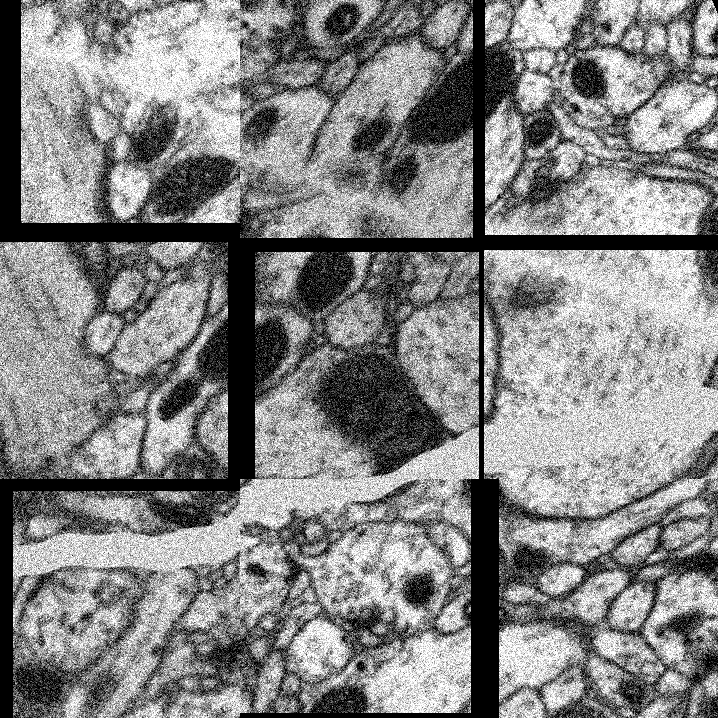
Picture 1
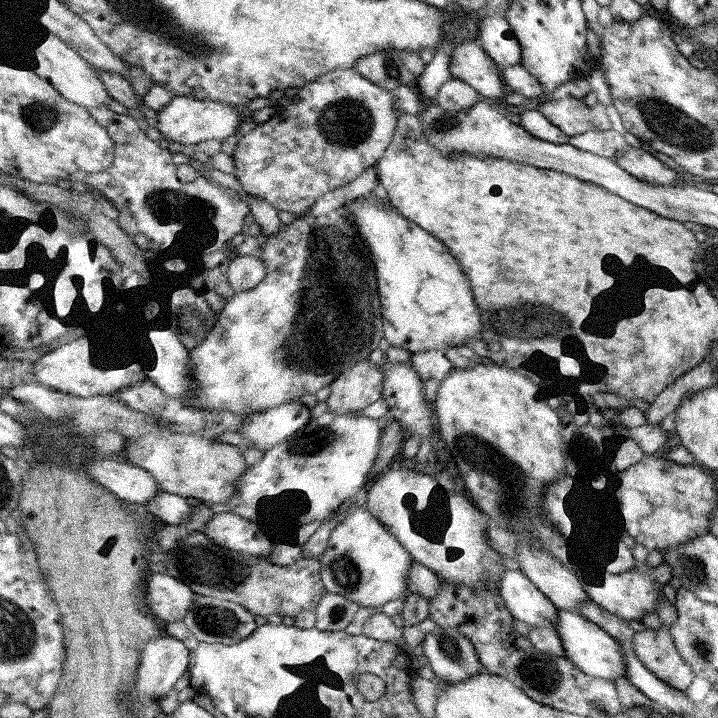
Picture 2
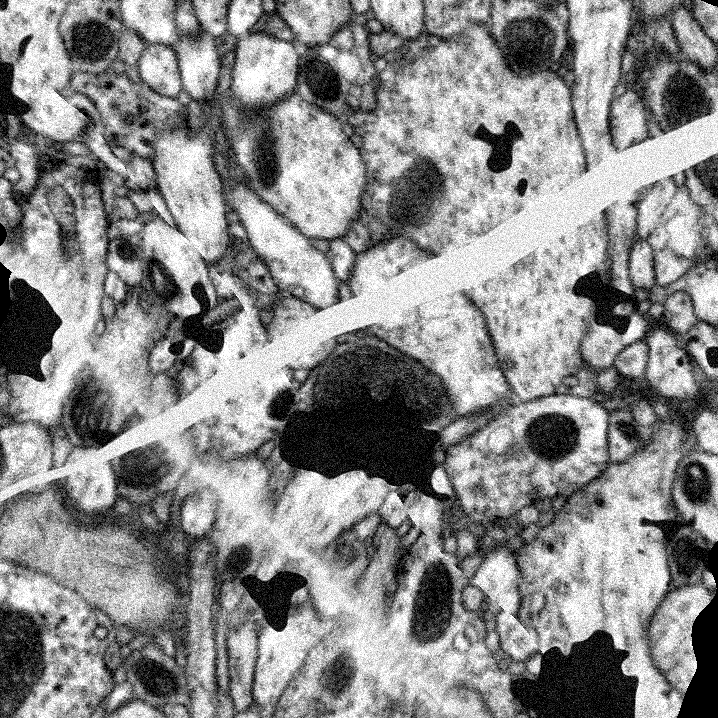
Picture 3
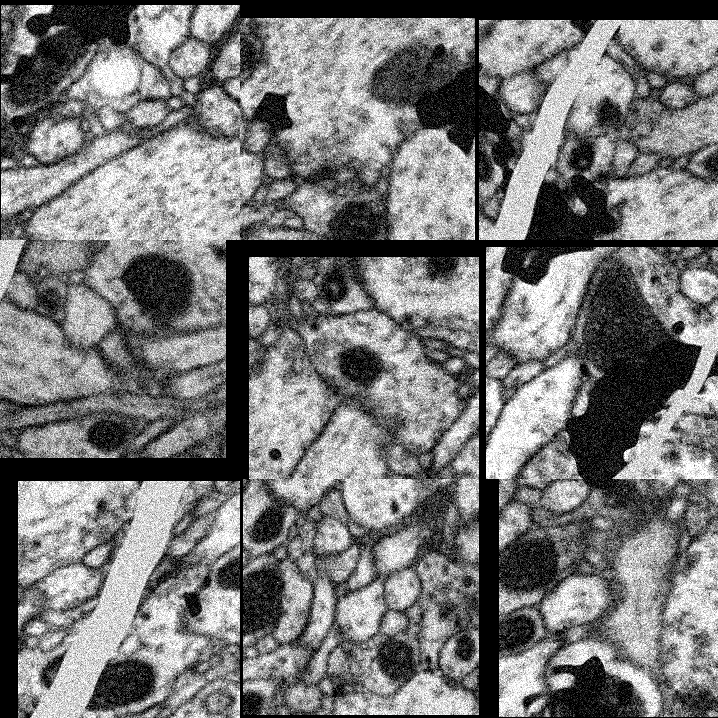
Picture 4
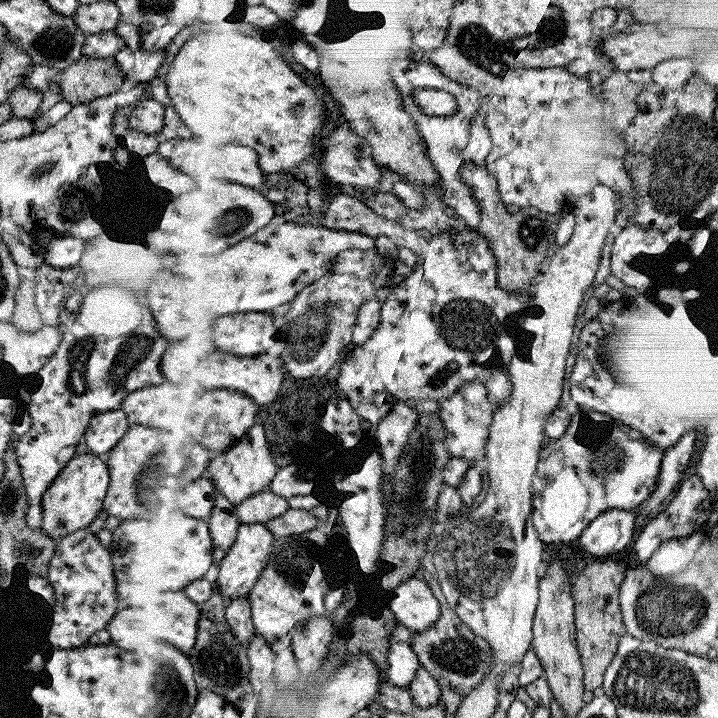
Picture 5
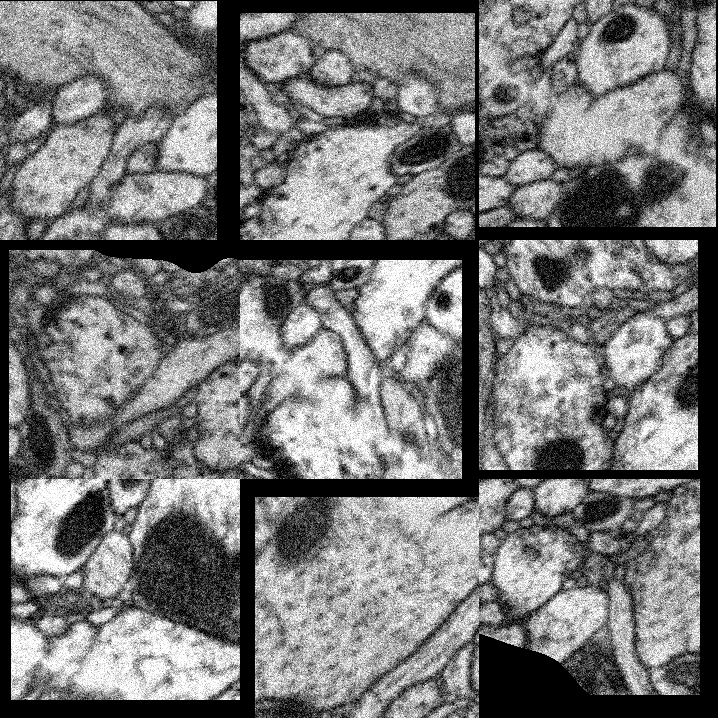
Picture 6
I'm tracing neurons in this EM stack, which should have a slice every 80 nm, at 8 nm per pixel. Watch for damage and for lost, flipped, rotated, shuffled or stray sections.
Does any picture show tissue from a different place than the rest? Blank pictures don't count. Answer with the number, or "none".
5

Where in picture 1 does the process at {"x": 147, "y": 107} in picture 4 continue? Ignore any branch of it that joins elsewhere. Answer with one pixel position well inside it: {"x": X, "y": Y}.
{"x": 630, "y": 552}

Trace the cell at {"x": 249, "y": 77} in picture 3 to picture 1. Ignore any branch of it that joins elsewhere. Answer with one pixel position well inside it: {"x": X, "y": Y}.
{"x": 532, "y": 91}

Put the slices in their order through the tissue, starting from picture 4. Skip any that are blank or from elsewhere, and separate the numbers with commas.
4, 3, 2, 6, 1

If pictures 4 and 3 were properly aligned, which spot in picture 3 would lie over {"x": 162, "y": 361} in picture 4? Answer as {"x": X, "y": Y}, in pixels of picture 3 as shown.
{"x": 272, "y": 647}

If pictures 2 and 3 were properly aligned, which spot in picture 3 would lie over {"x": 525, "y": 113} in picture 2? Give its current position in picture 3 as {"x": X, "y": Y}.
{"x": 646, "y": 293}

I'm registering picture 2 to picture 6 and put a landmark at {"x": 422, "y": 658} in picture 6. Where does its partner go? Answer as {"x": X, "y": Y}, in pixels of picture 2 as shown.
{"x": 601, "y": 179}

